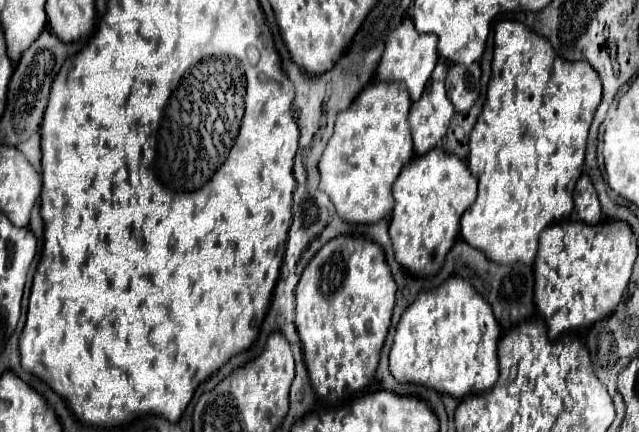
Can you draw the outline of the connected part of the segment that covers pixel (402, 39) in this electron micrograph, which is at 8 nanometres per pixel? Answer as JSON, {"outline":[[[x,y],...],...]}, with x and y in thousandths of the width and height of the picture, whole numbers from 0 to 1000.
{"outline":[[[634,42],[609,83],[612,93],[603,106],[603,120],[596,130],[593,157],[590,157],[590,181],[599,190],[631,190],[643,218],[643,231],[653,236],[659,227],[659,213],[665,208],[674,167],[684,148],[684,93],[678,83],[656,79],[646,60],[643,42]]]}

